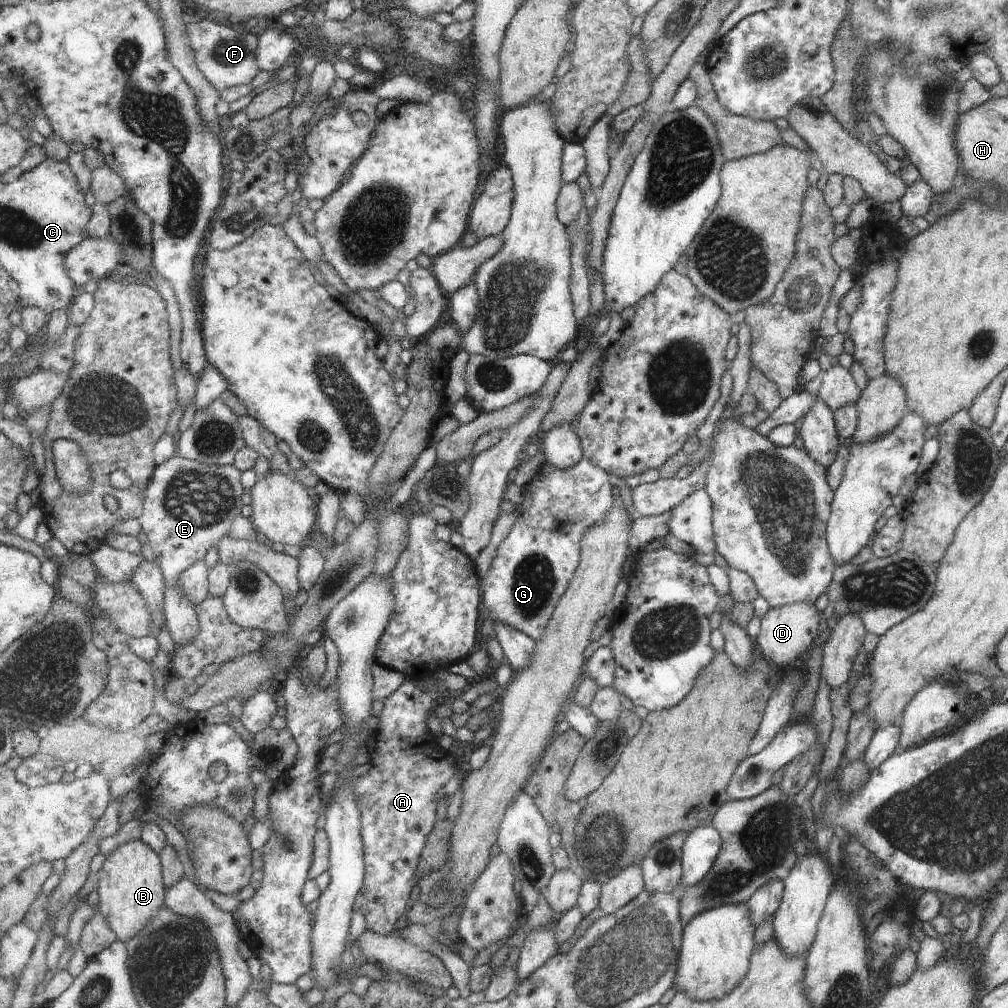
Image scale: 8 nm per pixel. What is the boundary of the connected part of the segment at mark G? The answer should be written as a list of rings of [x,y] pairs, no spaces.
[[[586,455],[572,470],[562,470],[547,463],[524,487],[525,499],[518,507],[518,522],[506,542],[500,546],[488,576],[483,579],[484,604],[492,614],[494,625],[502,620],[502,624],[518,628],[537,642],[544,640],[544,634],[580,568],[585,536],[615,509],[617,497],[612,487],[610,473]]]

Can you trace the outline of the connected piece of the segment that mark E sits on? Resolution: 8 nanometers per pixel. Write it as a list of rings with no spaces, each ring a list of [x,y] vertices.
[[[178,454],[158,466],[147,488],[144,516],[140,519],[148,542],[165,572],[166,611],[174,643],[188,644],[200,638],[202,624],[196,605],[184,588],[182,577],[188,568],[204,561],[208,550],[217,546],[244,510],[244,495],[250,491],[242,484],[242,471],[235,464],[210,466]]]

